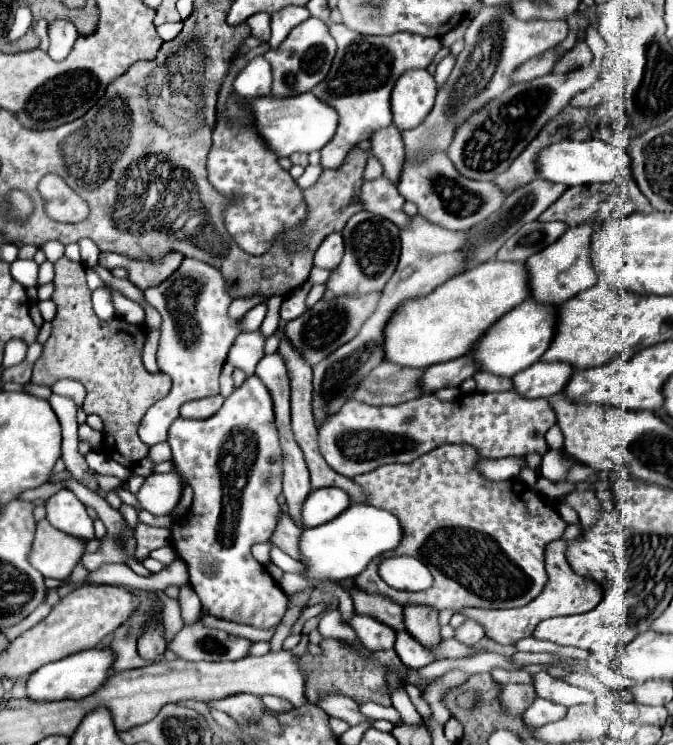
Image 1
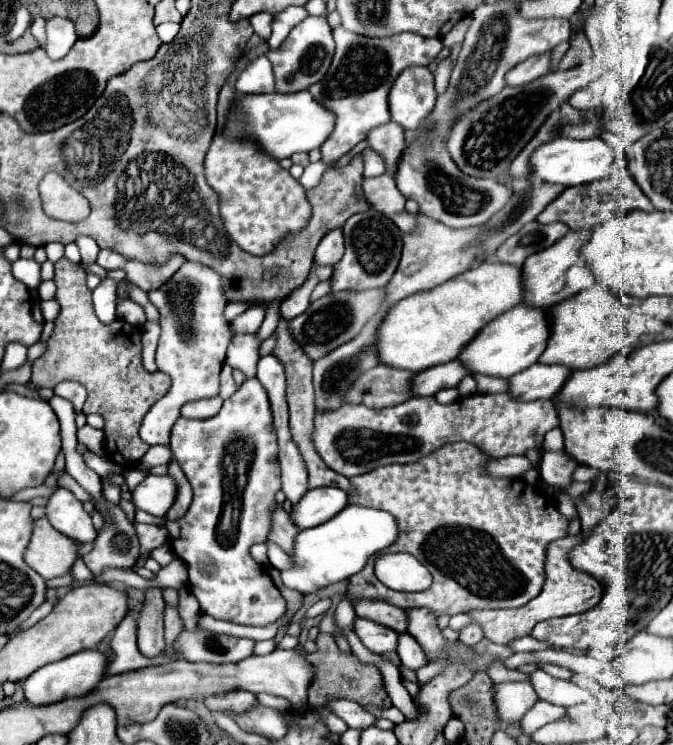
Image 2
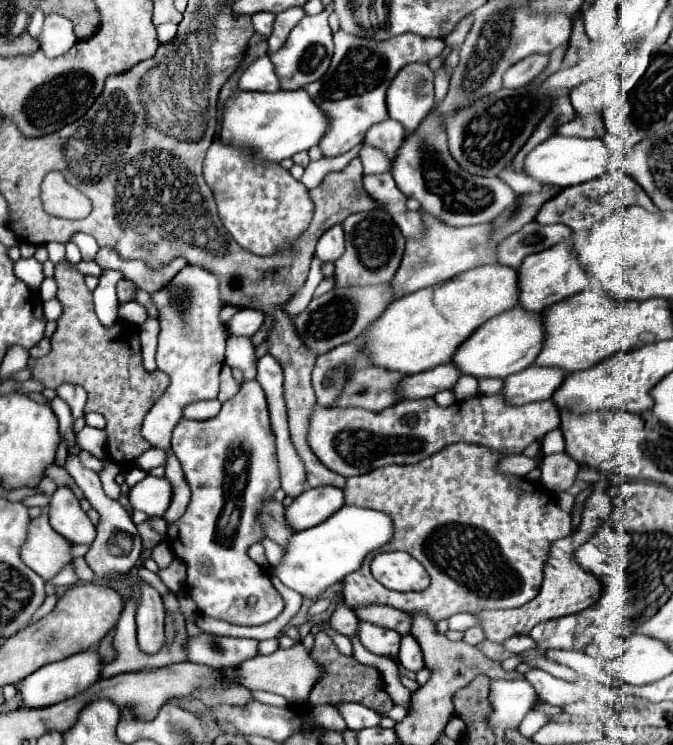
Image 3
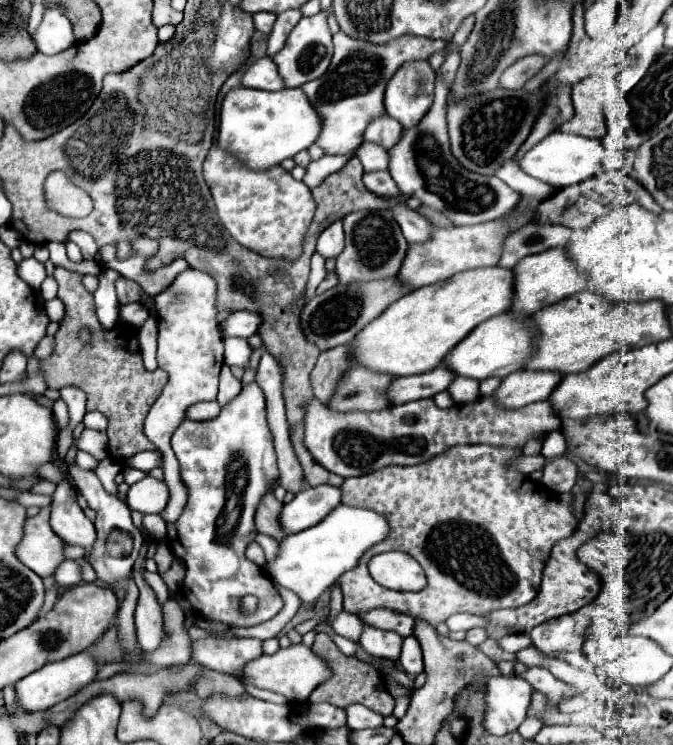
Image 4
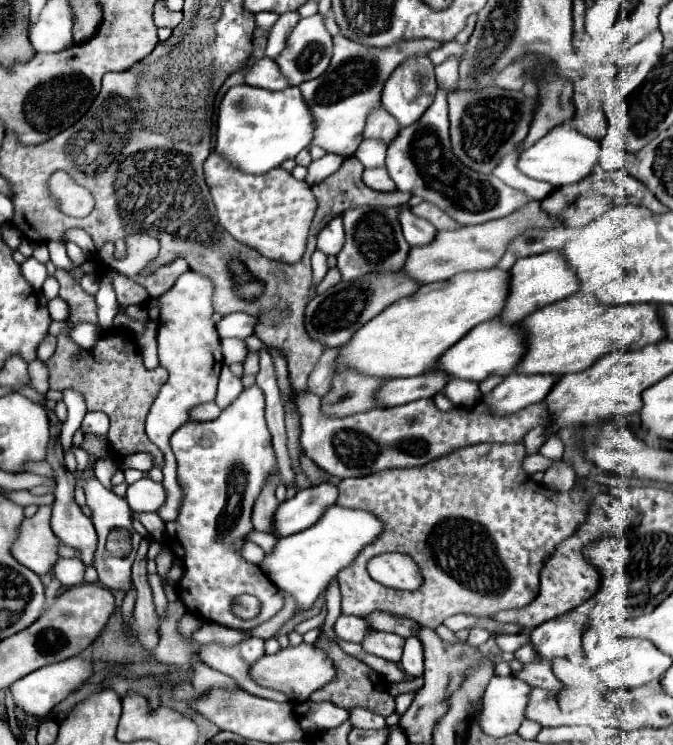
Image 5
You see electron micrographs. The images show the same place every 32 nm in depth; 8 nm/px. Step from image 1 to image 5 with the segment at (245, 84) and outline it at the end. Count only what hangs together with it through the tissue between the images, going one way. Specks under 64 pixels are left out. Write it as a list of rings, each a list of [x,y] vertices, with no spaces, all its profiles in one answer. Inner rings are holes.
[[[262,58],[254,66],[250,66],[250,70],[246,72],[244,84],[264,88],[264,90],[284,90],[284,88],[288,88],[288,82],[280,74],[278,64],[270,58]]]

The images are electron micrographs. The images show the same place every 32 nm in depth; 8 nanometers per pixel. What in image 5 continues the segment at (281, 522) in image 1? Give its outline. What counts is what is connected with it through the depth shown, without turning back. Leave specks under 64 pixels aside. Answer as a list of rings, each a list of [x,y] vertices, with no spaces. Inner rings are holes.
[[[280,474],[270,476],[262,494],[258,496],[258,500],[254,504],[252,522],[254,522],[254,528],[260,530],[260,532],[268,532],[268,534],[274,532],[274,514],[280,506],[280,502],[274,496],[274,490],[276,490],[278,484],[280,484]]]

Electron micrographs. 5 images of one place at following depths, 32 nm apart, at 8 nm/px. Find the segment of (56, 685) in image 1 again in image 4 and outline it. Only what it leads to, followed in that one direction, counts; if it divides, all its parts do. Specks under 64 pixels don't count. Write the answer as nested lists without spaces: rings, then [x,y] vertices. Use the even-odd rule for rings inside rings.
[[[80,652],[80,654],[72,656],[72,658],[42,666],[40,670],[32,672],[28,678],[22,678],[20,682],[16,682],[14,684],[16,698],[18,698],[18,702],[20,702],[20,706],[24,710],[42,712],[42,708],[50,708],[50,706],[74,696],[84,686],[88,686],[96,678],[96,670],[98,670],[96,658],[92,654],[88,654],[88,652]]]

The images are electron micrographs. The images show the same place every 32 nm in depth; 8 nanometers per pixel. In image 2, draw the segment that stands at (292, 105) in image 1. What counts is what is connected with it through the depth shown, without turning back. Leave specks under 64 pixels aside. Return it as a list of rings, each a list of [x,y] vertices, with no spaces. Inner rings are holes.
[[[296,92],[292,96],[264,94],[242,96],[236,102],[236,110],[226,120],[226,130],[232,136],[248,136],[260,142],[260,146],[276,160],[290,158],[294,152],[310,152],[320,148],[334,130],[336,116],[314,100],[310,92]]]

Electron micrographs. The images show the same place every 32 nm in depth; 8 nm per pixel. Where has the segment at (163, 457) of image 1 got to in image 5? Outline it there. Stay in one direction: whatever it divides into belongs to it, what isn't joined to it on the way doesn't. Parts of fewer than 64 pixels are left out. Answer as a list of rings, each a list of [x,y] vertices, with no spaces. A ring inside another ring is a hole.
[[[137,453],[128,455],[120,461],[120,468],[123,470],[134,468],[142,472],[149,471],[154,466],[153,457],[149,453]]]

